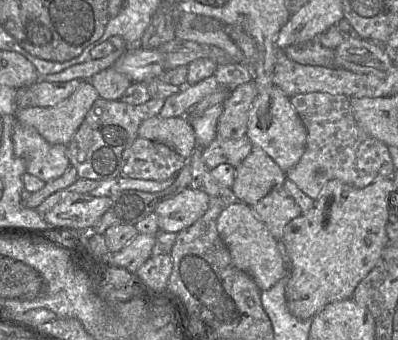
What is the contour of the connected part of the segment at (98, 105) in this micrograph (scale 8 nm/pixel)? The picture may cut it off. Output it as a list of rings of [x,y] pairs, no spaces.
[[[98,98],[88,111],[84,121],[67,145],[69,162],[77,170],[80,179],[111,180],[120,176],[122,155],[138,137],[140,124],[157,116],[165,99],[150,98],[140,105]]]

